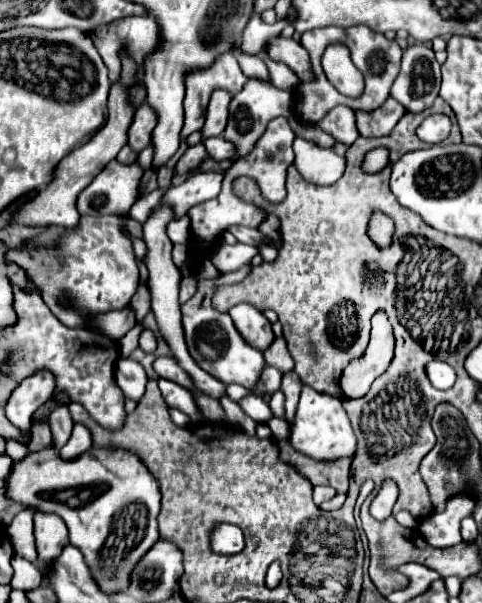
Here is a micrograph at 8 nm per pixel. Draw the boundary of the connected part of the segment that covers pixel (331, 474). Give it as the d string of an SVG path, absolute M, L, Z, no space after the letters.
M281 441L277 444L281 459L297 465L298 471L305 475L313 485L331 485L337 489L337 493L347 493L352 458L317 461L317 459L307 459L307 455L303 453L297 453L290 442Z

